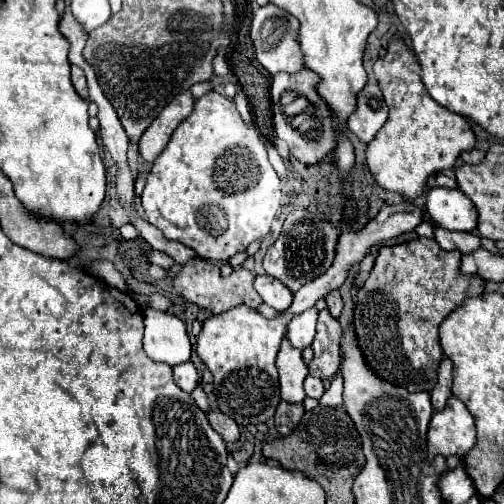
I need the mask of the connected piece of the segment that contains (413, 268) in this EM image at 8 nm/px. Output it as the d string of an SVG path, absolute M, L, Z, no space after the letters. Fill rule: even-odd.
M418 237L414 241L406 241L392 247L380 247L374 269L370 271L368 279L356 293L352 325L356 333L356 341L368 361L368 367L384 381L404 387L410 393L416 391L432 391L438 377L438 365L442 359L442 349L438 343L438 325L442 319L452 313L456 307L462 305L466 297L478 297L484 293L484 281L480 277L470 277L460 273L460 251L442 251L434 239ZM396 343L400 345L400 355L410 363L406 369L406 361L402 369L396 369Z

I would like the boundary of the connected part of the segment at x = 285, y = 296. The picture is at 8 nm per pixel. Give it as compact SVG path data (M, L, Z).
M270 275L256 277L254 287L256 287L258 295L264 299L264 303L280 313L286 311L292 303L292 291L284 283L280 283L278 279L274 279Z

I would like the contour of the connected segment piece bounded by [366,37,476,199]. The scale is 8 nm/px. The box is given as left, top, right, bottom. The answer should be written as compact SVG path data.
M392 37L388 51L374 63L374 75L386 97L388 121L368 143L366 163L382 189L396 191L404 197L418 197L426 187L426 179L436 171L454 167L462 151L470 151L476 143L474 133L464 117L440 107L422 83L422 69L416 55L402 37Z

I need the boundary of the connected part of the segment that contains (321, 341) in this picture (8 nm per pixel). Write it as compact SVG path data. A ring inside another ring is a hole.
M322 309L318 313L316 337L312 341L312 347L314 347L314 359L310 361L312 377L318 377L322 381L334 379L342 363L340 337L342 337L340 323L334 317L330 317L328 309Z

